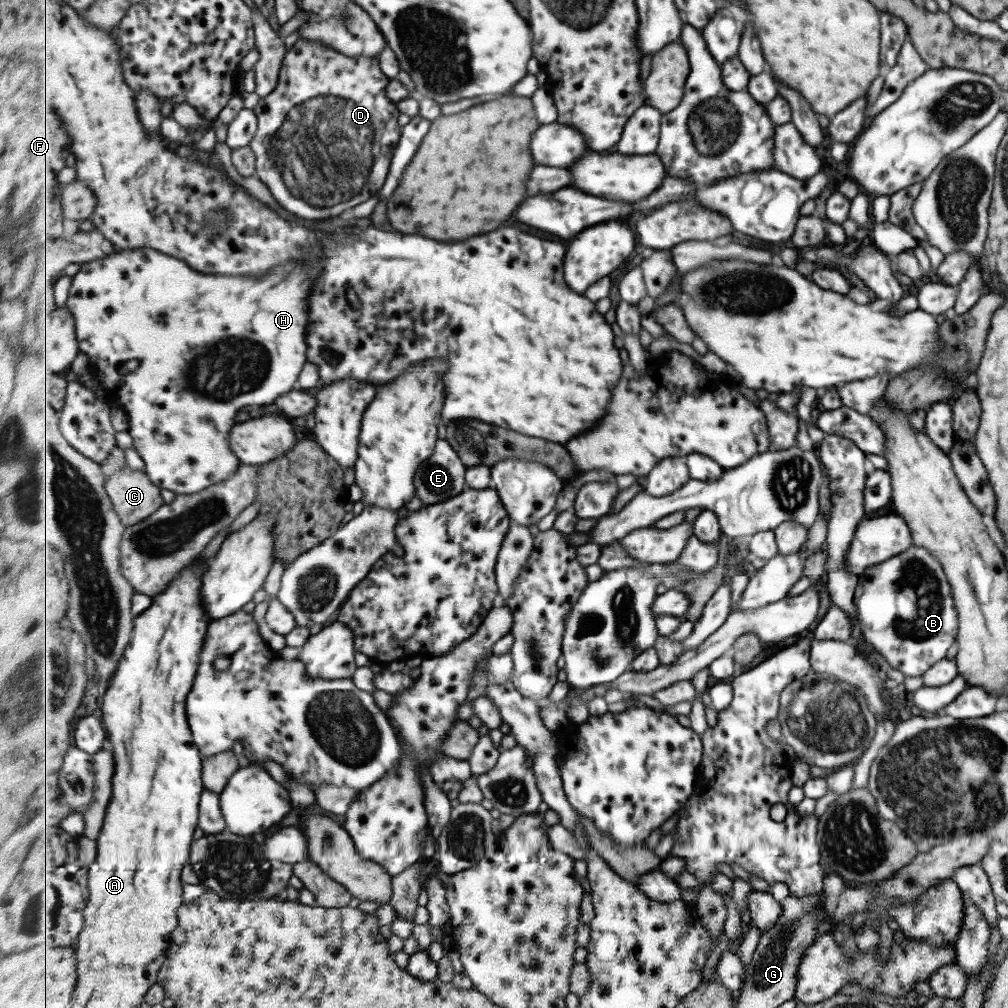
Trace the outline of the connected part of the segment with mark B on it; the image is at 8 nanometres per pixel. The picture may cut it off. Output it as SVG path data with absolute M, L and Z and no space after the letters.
M911 545L891 558L868 566L857 576L853 604L858 628L865 641L879 656L903 677L922 676L931 665L945 658L947 649L955 642L957 617L950 586L937 559L924 548Z

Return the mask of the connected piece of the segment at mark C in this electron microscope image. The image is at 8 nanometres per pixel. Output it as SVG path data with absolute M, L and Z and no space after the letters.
M128 466L107 478L106 491L127 527L149 518L165 505L161 487L151 482L148 473Z

